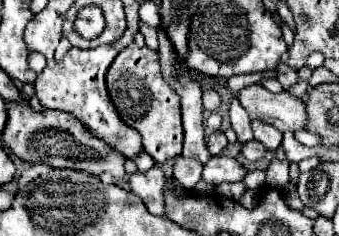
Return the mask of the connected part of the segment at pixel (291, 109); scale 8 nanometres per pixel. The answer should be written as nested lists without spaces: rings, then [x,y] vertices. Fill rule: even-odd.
[[[251,84],[239,92],[239,102],[247,110],[251,120],[269,122],[281,132],[297,132],[303,130],[307,124],[305,102],[285,90],[273,94],[261,84]]]

